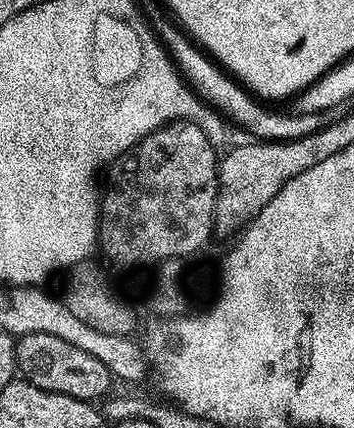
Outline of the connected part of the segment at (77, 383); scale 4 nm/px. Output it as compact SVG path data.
M50 333L19 336L16 339L16 366L19 374L38 389L62 393L75 399L100 401L113 390L114 377L110 369L98 361L98 357L78 349L78 345L70 345L70 341L62 341L62 337L50 337Z

